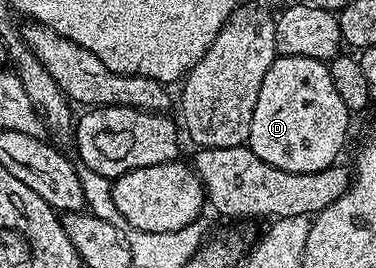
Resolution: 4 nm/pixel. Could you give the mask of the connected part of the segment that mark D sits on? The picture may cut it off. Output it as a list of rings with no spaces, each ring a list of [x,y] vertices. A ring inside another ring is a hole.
[[[278,55],[260,85],[248,146],[262,161],[277,169],[288,173],[316,173],[339,162],[338,154],[350,131],[350,119],[352,112],[346,108],[344,101],[340,101],[340,93],[336,93],[336,85],[332,85],[330,68],[323,60]]]

